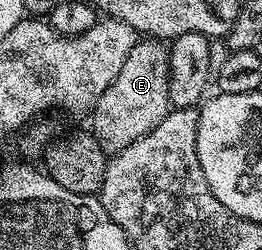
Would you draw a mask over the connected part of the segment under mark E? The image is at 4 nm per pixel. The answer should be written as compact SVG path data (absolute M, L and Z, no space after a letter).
M159 38L137 39L134 50L126 58L118 78L106 86L102 98L90 110L92 136L102 146L102 150L115 154L126 150L138 138L150 134L158 122L167 118L170 111L168 103L168 79L170 78L169 45Z

